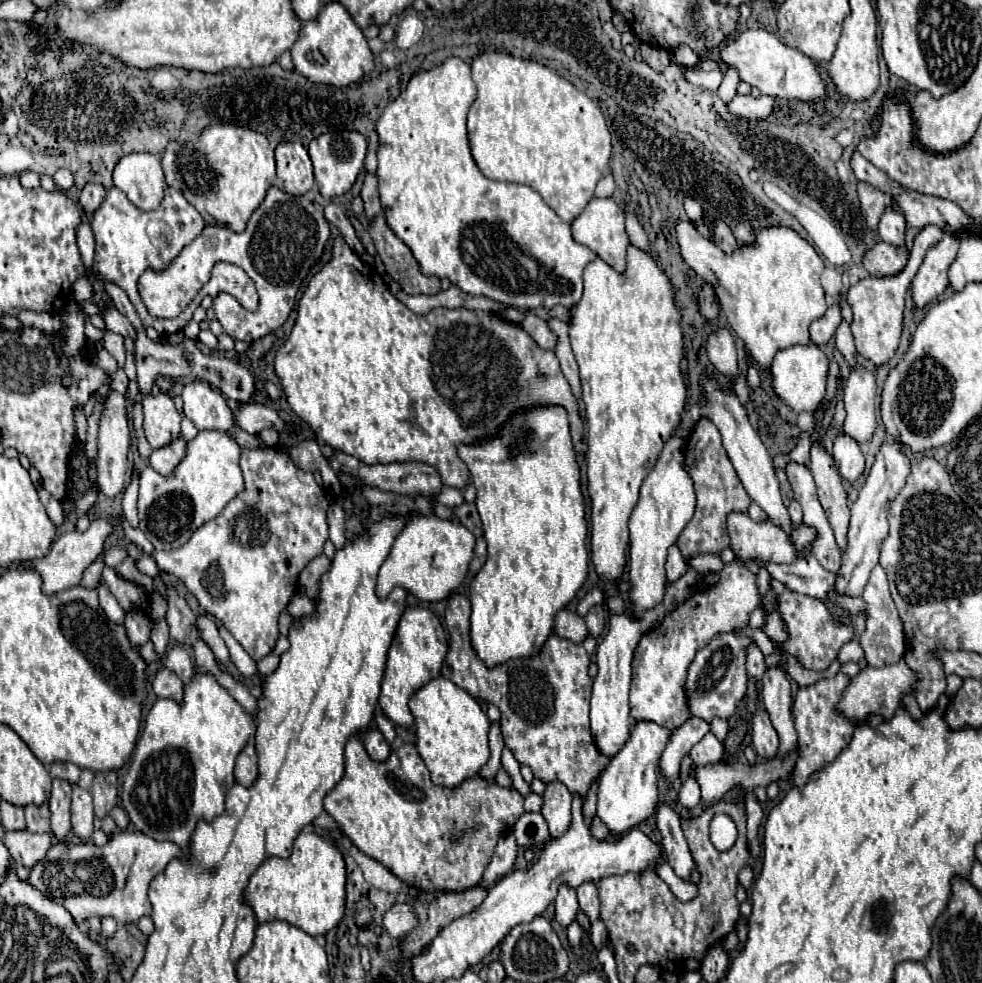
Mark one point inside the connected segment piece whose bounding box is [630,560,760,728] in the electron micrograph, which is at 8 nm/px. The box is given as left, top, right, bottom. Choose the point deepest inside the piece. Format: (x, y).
(661, 659)

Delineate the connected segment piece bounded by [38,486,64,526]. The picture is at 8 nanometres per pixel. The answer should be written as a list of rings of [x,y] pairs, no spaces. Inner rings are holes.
[[[40,486],[40,488],[38,488],[38,494],[40,494],[40,500],[42,500],[42,504],[46,506],[48,516],[52,518],[52,522],[54,522],[56,526],[58,526],[58,524],[62,524],[62,520],[64,520],[64,512],[62,512],[60,502],[58,502],[56,498],[52,498],[52,494],[50,494],[44,486]]]

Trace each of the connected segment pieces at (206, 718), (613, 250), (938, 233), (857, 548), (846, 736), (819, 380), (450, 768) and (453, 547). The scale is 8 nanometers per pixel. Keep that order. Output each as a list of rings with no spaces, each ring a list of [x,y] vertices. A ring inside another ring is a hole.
[[[194,672],[192,680],[184,686],[182,702],[158,698],[146,716],[146,728],[136,744],[130,770],[122,784],[122,806],[136,830],[152,836],[154,840],[168,840],[180,848],[188,846],[198,820],[212,820],[224,812],[226,792],[234,784],[236,756],[254,732],[254,716],[246,712],[210,672]]]
[[[592,198],[584,212],[572,222],[572,238],[588,246],[592,252],[596,252],[602,260],[606,260],[612,268],[618,272],[624,270],[626,266],[626,246],[630,244],[626,228],[624,228],[624,212],[622,208],[614,202],[614,198]]]
[[[930,224],[914,238],[914,248],[912,248],[910,260],[900,274],[886,276],[886,278],[864,278],[864,280],[856,282],[854,286],[850,286],[846,300],[852,306],[852,314],[854,314],[850,326],[852,326],[856,350],[860,356],[868,358],[874,366],[882,366],[894,356],[894,352],[898,348],[900,332],[902,332],[902,312],[904,312],[906,290],[908,290],[916,270],[920,268],[928,248],[936,246],[942,240],[942,236],[944,236],[944,228],[936,228]]]
[[[888,438],[880,452],[876,454],[876,460],[870,468],[870,474],[858,494],[858,500],[850,504],[850,526],[848,526],[848,544],[842,552],[842,564],[836,574],[834,592],[842,596],[862,596],[862,590],[868,582],[868,576],[872,568],[878,564],[878,552],[882,540],[888,536],[888,508],[890,502],[898,496],[898,492],[904,488],[904,482],[910,472],[910,458],[904,454],[900,440]]]
[[[838,672],[834,678],[826,678],[816,682],[814,686],[802,686],[798,688],[796,694],[796,702],[794,702],[794,726],[798,732],[798,748],[800,748],[800,758],[794,770],[794,784],[802,786],[808,782],[808,778],[812,776],[812,772],[820,770],[822,766],[826,766],[828,762],[832,762],[852,740],[852,732],[856,728],[854,722],[846,720],[842,714],[838,714],[836,710],[836,702],[840,698],[840,694],[844,692],[844,688],[848,686],[850,678],[842,672]]]
[[[796,344],[780,350],[776,352],[770,366],[770,384],[774,394],[798,414],[812,412],[820,404],[820,400],[826,394],[826,376],[828,376],[828,358],[814,344],[808,344],[808,346]]]
[[[434,678],[410,698],[410,710],[416,722],[416,748],[426,762],[432,782],[456,788],[466,778],[478,778],[490,758],[488,730],[490,720],[478,700],[448,678]]]
[[[436,516],[412,518],[398,534],[388,558],[380,566],[376,594],[386,598],[394,586],[402,586],[426,602],[448,598],[467,577],[468,566],[474,556],[474,544],[474,534],[462,524]]]

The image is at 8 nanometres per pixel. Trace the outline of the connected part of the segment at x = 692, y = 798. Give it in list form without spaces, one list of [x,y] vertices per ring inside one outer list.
[[[690,776],[690,778],[682,784],[678,798],[680,798],[680,804],[682,804],[684,808],[696,808],[696,806],[698,806],[700,803],[700,786],[696,784],[696,778],[694,778],[694,776]]]

